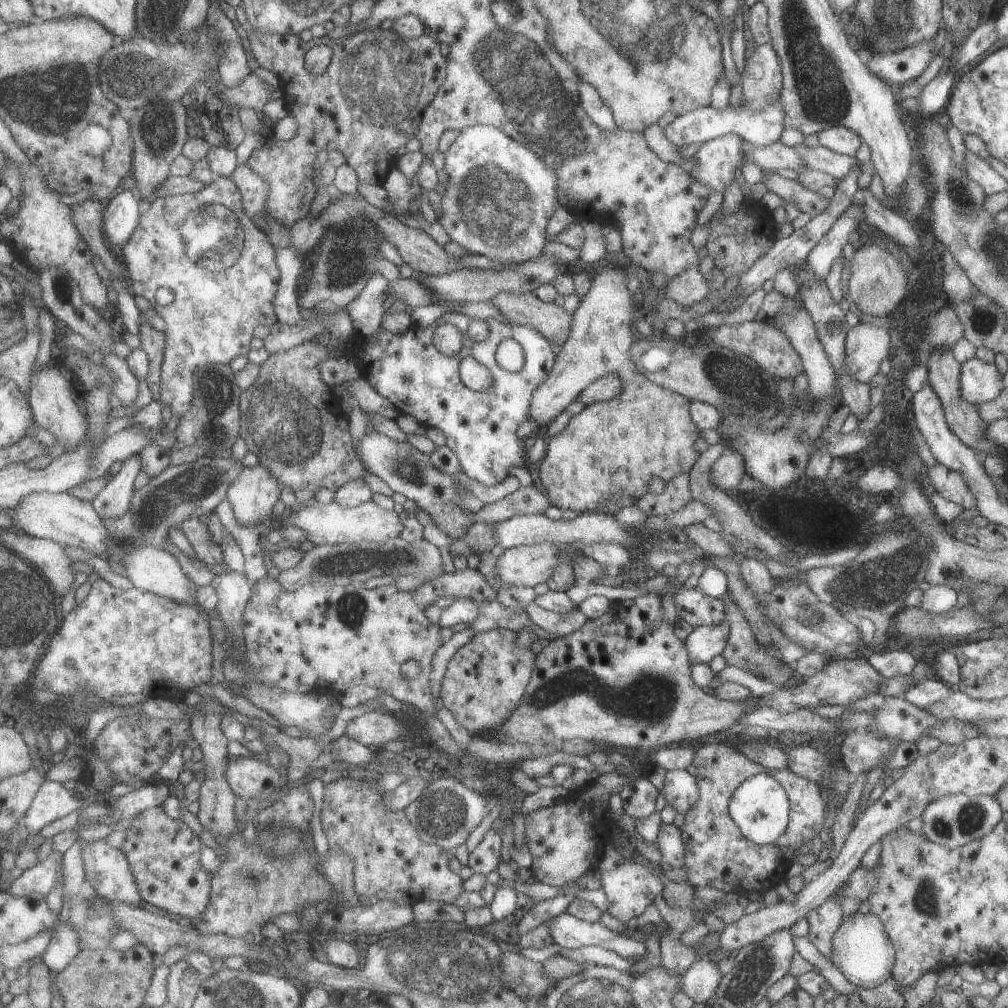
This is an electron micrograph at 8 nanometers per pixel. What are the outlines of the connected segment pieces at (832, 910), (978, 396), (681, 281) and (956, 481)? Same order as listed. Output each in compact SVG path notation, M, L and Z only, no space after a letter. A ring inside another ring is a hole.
M830 896L824 904L808 912L805 918L810 923L810 932L807 935L810 942L822 955L832 960L834 934L842 923L842 908L838 896Z
M974 357L961 364L962 400L976 405L994 400L1002 394L1004 374L1002 375L996 364L989 364Z
M688 268L686 272L680 272L678 276L668 280L667 284L661 296L687 308L704 302L710 292L699 268Z
M941 463L928 469L931 485L941 497L948 502L957 503L964 509L976 508L976 498L958 470L951 470Z

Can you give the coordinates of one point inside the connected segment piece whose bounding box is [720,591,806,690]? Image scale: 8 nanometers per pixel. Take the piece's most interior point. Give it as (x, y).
(742, 652)

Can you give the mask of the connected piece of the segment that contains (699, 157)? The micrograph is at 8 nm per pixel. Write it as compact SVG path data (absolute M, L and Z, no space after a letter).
M726 134L700 145L695 155L696 168L689 176L713 191L724 193L737 182L736 170L743 164L741 144L739 136Z

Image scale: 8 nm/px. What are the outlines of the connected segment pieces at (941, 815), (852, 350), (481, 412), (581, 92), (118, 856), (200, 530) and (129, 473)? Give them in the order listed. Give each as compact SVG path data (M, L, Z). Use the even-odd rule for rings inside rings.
M956 794L956 796L942 796L942 798L930 802L921 817L925 836L935 844L952 850L986 837L986 834L992 832L992 828L1001 822L1002 816L1002 808L994 797L987 795L970 797Z
M852 319L846 338L846 366L850 376L858 382L868 382L887 358L890 343L888 329Z
M446 312L426 328L412 324L404 334L391 334L385 330L378 332L376 340L368 342L366 346L360 346L358 369L378 394L394 404L399 411L399 416L408 414L414 417L420 426L426 429L436 428L442 432L446 437L444 446L457 457L462 474L466 474L467 477L489 488L504 481L510 475L510 468L527 467L525 440L518 438L516 432L523 423L530 419L532 395L546 382L546 376L550 376L550 372L554 370L557 364L557 350L540 332L525 325L502 324L495 318L486 320L490 327L490 336L480 344L467 340L466 346L452 355L443 354L434 347L434 330L438 326L454 324L456 330L465 333L472 320L466 314ZM508 338L518 340L524 350L524 367L514 373L502 369L495 358L498 346ZM466 356L474 358L476 362L480 362L482 366L490 370L494 384L488 390L473 391L462 384L459 372L461 361Z
M580 74L578 75L578 98L581 108L593 124L602 126L604 130L612 130L617 128L614 124L614 116L612 110L603 102L599 96L598 90L588 80L584 80Z
M108 837L101 841L88 841L83 838L81 843L86 879L97 892L111 901L123 902L135 907L145 903L144 898L142 898L142 890L138 888L136 876L132 872L132 866L124 850L112 846Z
M199 517L186 520L180 530L188 537L198 559L210 566L224 564L226 560L224 550L220 548L220 544L212 541L212 533L208 530L208 524L202 523Z
M133 455L95 498L94 508L105 522L108 518L124 518L132 510L136 480L143 470L144 458Z

